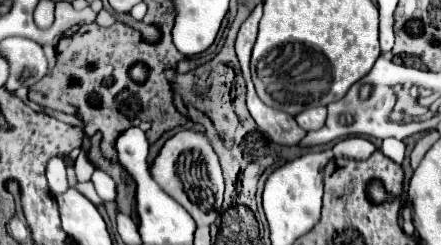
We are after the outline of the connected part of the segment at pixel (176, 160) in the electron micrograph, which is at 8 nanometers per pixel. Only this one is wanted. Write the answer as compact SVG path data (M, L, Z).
M179 131L171 137L161 153L157 155L153 167L149 169L153 179L169 193L177 203L181 203L197 225L213 225L215 219L221 215L223 193L225 193L225 179L219 165L219 157L207 139L207 135L199 131Z

